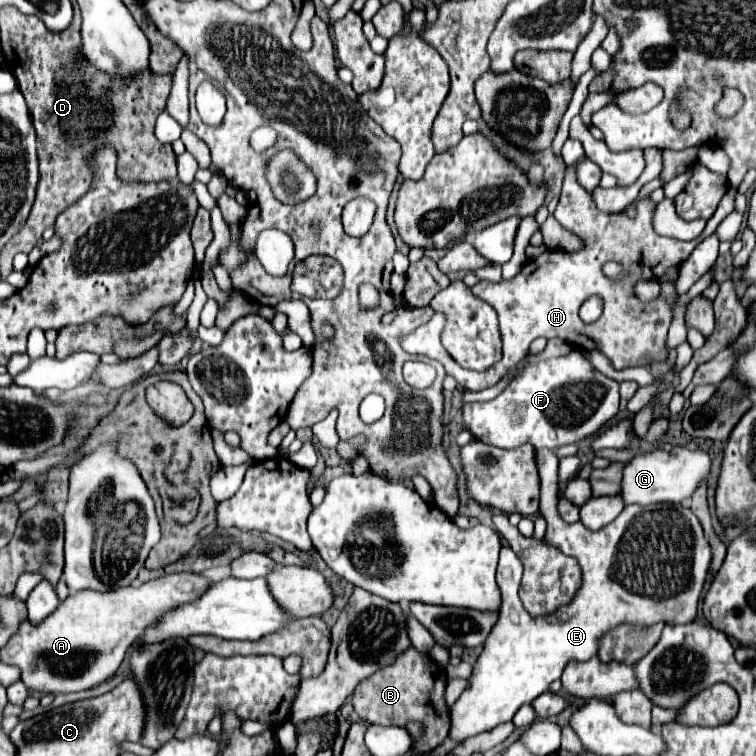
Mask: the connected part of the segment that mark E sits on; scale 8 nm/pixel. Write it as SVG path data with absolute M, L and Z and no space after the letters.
M536 450L536 466L540 472L540 512L547 523L546 544L558 548L562 554L572 556L578 560L582 568L582 584L570 604L558 606L554 612L544 616L532 616L524 610L522 600L518 596L520 580L523 576L523 564L519 557L509 546L502 546L499 554L498 586L502 592L502 606L500 606L500 618L496 626L492 628L488 640L484 642L484 650L478 656L470 684L462 692L462 696L456 700L456 704L450 708L450 738L456 742L464 742L470 736L482 734L484 730L492 730L498 724L504 724L512 720L512 716L518 712L520 706L530 704L534 698L544 694L548 686L558 680L570 660L586 662L592 656L598 654L600 638L614 630L620 624L630 626L652 626L656 622L666 624L688 624L694 622L696 610L698 610L698 584L702 586L706 580L706 572L712 562L712 550L710 542L704 536L702 526L698 524L698 518L684 508L682 504L630 504L622 510L622 514L604 526L598 532L592 532L584 528L582 522L566 524L558 516L556 492L558 492L558 456L552 450Z

